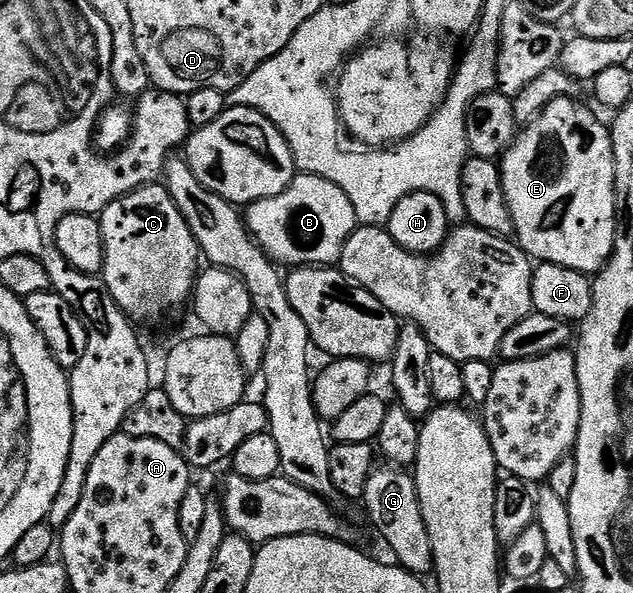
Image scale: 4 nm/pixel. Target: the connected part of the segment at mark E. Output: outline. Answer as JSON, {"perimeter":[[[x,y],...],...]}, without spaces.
{"perimeter":[[[569,96],[548,102],[541,114],[515,135],[509,150],[500,157],[500,167],[518,247],[535,261],[596,274],[608,262],[616,238],[612,138],[609,127],[578,102]]]}

